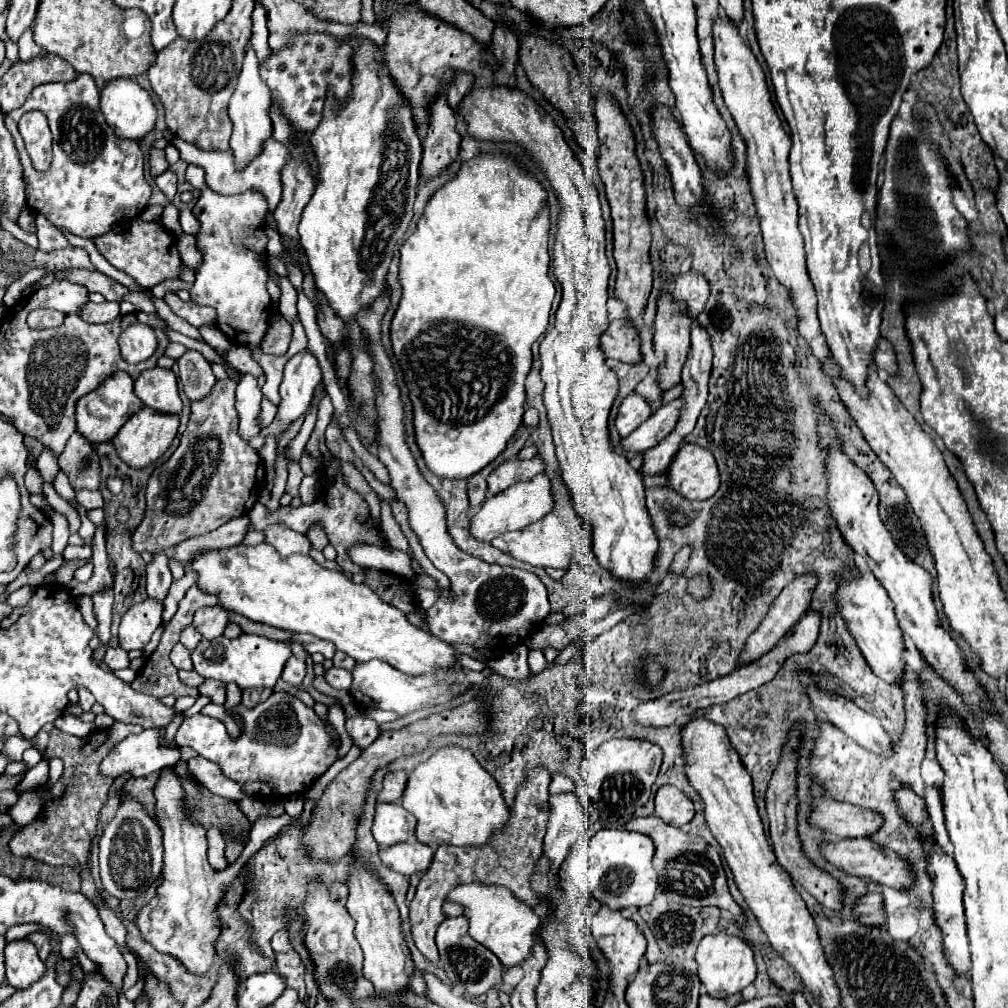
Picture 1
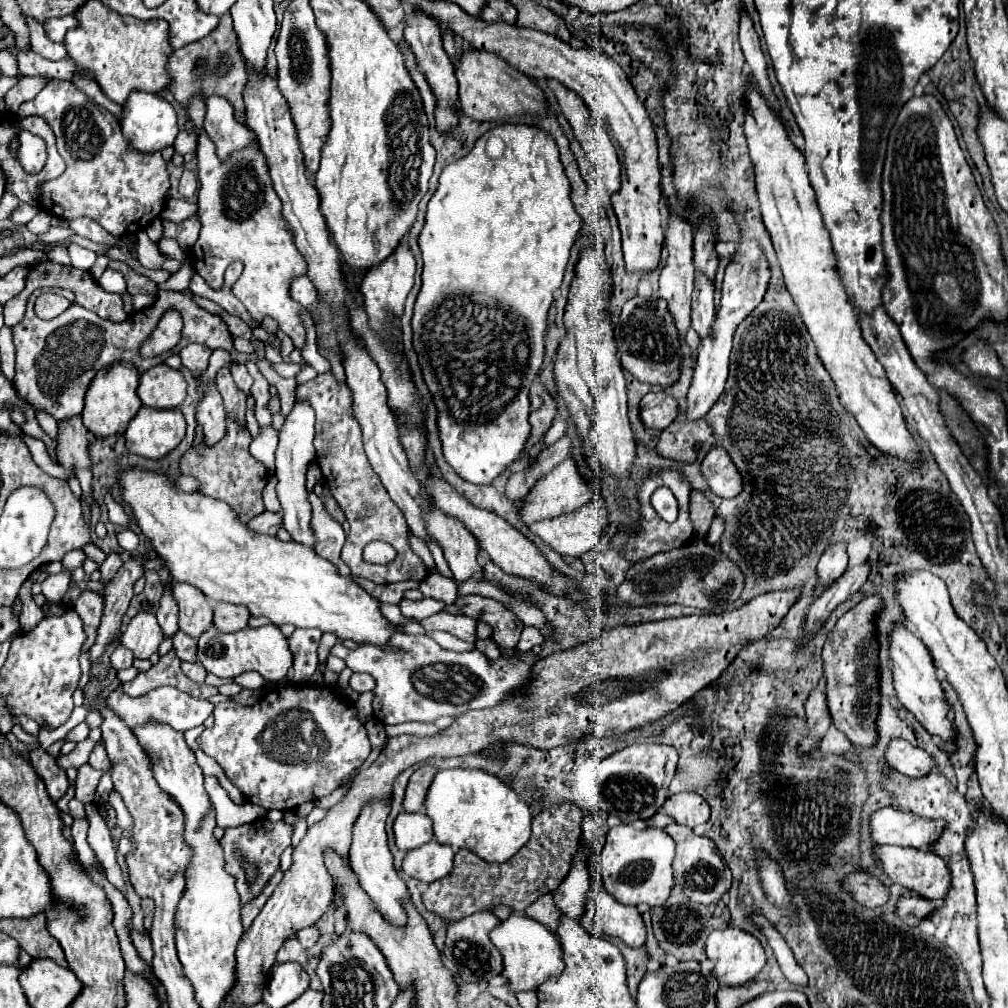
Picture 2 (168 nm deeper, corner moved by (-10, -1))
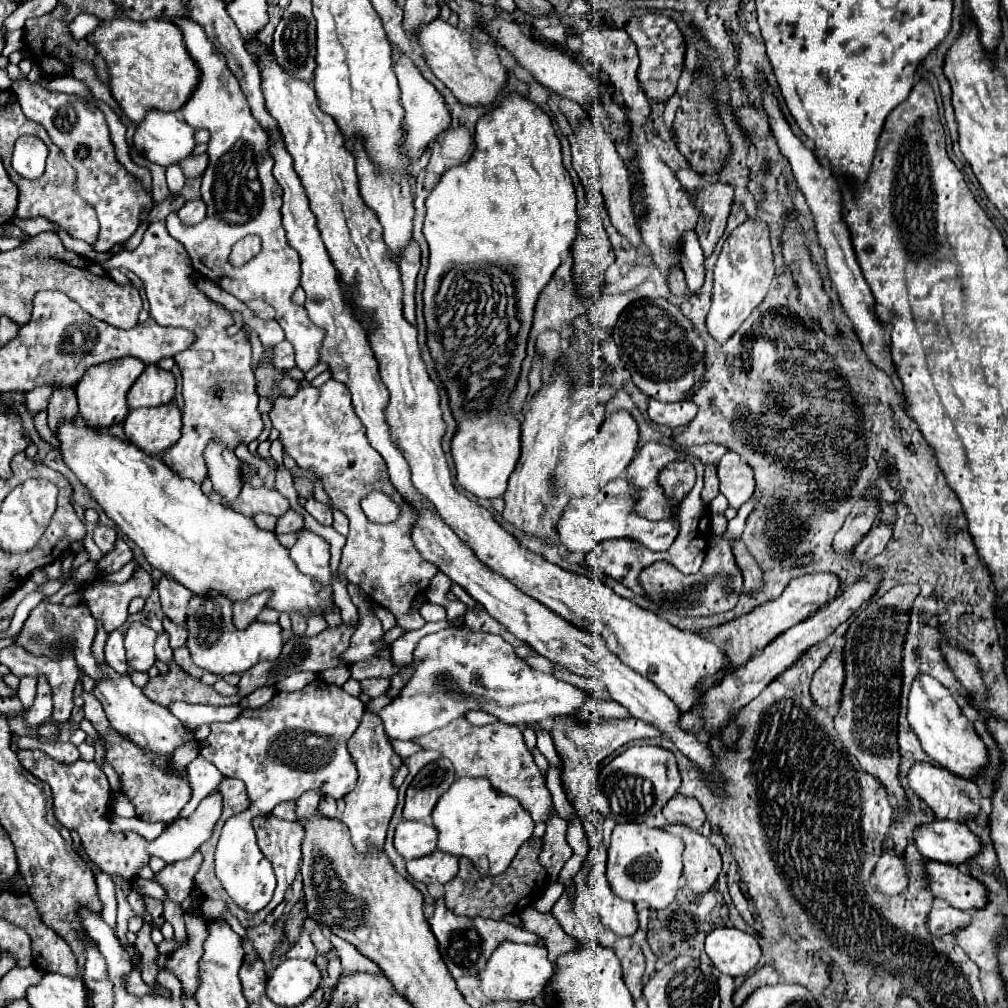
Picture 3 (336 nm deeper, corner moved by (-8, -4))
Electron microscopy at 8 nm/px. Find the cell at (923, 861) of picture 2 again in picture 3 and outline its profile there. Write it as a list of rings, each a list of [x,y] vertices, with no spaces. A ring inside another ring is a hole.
[[[929,860],[925,868],[935,898],[947,900],[953,908],[959,910],[983,908],[987,904],[989,892],[985,892],[985,886],[977,878],[961,872],[957,866]]]

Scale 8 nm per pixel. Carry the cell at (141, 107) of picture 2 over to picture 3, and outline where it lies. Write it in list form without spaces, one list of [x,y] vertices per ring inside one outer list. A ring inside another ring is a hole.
[[[149,112],[133,136],[135,150],[163,168],[189,158],[195,148],[195,128],[171,112]]]

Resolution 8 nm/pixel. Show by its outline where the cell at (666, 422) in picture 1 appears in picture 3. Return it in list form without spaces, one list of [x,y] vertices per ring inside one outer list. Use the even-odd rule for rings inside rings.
[[[759,218],[745,220],[729,234],[713,268],[713,298],[711,310],[707,314],[707,330],[719,344],[725,344],[745,322],[745,318],[761,304],[773,276],[775,268],[769,242],[769,226]]]

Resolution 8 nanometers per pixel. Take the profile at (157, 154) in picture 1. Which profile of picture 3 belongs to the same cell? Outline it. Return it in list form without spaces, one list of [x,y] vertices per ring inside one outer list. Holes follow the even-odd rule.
[[[201,154],[201,156],[187,158],[187,160],[185,160],[185,164],[181,164],[181,170],[185,172],[185,176],[187,176],[187,178],[199,178],[199,176],[205,172],[207,164],[209,164],[209,156]]]

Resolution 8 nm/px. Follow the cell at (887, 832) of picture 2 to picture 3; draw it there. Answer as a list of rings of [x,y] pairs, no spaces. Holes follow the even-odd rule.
[[[937,820],[917,828],[915,840],[919,850],[935,862],[961,866],[981,852],[981,840],[965,824]]]

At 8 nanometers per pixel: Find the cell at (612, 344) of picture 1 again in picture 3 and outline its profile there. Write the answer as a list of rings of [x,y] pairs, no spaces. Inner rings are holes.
[[[639,298],[631,302],[613,328],[613,340],[619,348],[621,362],[631,372],[633,384],[649,398],[659,402],[687,400],[697,392],[705,374],[705,340],[703,348],[693,334],[695,326],[667,298]]]

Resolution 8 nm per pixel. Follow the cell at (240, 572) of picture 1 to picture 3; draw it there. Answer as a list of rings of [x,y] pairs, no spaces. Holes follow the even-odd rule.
[[[79,418],[59,422],[55,438],[59,440],[59,452],[65,464],[71,468],[77,480],[91,492],[93,500],[103,508],[109,520],[113,520],[119,526],[119,530],[143,550],[147,562],[153,568],[161,570],[163,574],[169,574],[173,580],[177,580],[191,592],[205,594],[209,590],[219,590],[233,602],[247,600],[249,596],[259,592],[271,592],[271,600],[267,604],[269,608],[287,614],[299,612],[303,616],[311,610],[325,614],[325,610],[333,606],[333,590],[327,586],[321,592],[317,592],[313,580],[297,570],[297,566],[289,558],[289,550],[279,544],[273,532],[261,530],[253,522],[253,518],[245,514],[211,502],[203,494],[199,484],[187,478],[183,480],[159,458],[149,456],[135,444],[123,442],[111,434],[101,434],[99,430],[83,424]]]

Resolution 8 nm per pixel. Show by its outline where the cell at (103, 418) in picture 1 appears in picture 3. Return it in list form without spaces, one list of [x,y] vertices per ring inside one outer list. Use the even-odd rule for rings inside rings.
[[[121,358],[111,360],[93,368],[87,368],[85,376],[77,382],[75,392],[79,400],[79,416],[85,420],[91,428],[109,428],[117,422],[123,422],[129,408],[127,408],[127,392],[133,386],[133,382],[141,376],[145,370],[145,364],[137,358]]]

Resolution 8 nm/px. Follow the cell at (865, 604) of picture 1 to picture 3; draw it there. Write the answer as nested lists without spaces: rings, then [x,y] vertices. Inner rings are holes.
[[[921,676],[913,682],[909,694],[909,724],[917,734],[923,750],[945,770],[953,772],[965,780],[977,780],[981,770],[987,766],[989,752],[979,734],[975,732],[973,724],[965,718],[959,704],[955,702],[953,694],[935,678]]]

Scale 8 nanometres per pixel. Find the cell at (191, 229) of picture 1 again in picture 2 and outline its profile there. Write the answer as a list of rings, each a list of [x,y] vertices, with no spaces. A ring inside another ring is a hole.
[[[169,199],[161,217],[171,219],[171,221],[175,221],[175,223],[181,223],[181,221],[193,217],[195,211],[197,211],[197,205],[195,205],[193,201],[185,201],[185,199]]]

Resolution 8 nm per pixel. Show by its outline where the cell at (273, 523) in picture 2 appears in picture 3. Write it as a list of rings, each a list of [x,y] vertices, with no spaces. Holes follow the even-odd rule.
[[[289,510],[289,512],[285,512],[285,514],[279,518],[279,522],[277,522],[277,534],[299,532],[299,530],[303,528],[303,524],[305,524],[303,516],[301,516],[299,512],[295,512],[295,510]]]

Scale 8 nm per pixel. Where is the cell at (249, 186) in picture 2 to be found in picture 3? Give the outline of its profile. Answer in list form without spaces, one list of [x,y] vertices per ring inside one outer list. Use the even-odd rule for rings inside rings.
[[[171,16],[167,20],[181,28],[187,50],[201,70],[201,82],[181,112],[193,128],[207,128],[211,132],[207,150],[209,168],[202,175],[200,187],[201,198],[207,204],[207,218],[195,226],[185,226],[177,212],[171,212],[167,216],[167,230],[185,246],[195,272],[213,280],[239,300],[261,298],[275,308],[275,318],[295,348],[297,368],[307,372],[319,364],[321,340],[325,340],[325,332],[309,322],[303,306],[291,302],[291,294],[297,290],[301,276],[299,254],[293,252],[285,240],[285,230],[281,224],[281,186],[271,174],[273,158],[269,158],[267,152],[267,132],[253,118],[237,78],[229,70],[225,56],[221,56],[213,42],[209,42],[205,30],[187,16]],[[247,234],[257,234],[261,238],[261,252],[247,264],[235,268],[229,262],[231,248],[235,240]]]

